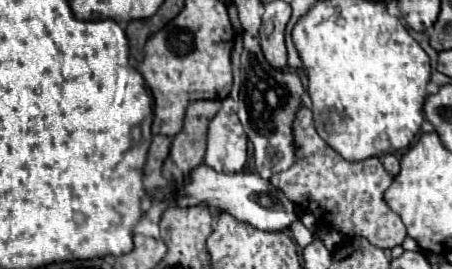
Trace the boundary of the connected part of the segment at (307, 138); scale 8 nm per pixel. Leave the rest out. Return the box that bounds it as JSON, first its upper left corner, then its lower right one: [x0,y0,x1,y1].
[271,108,407,250]

